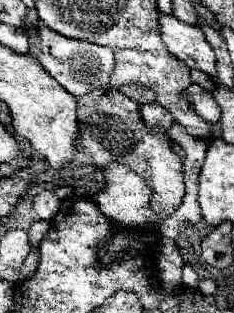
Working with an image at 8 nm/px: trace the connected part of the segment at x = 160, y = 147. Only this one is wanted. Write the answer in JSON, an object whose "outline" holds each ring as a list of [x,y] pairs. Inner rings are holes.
{"outline":[[[101,88],[99,92],[89,92],[87,96],[77,98],[77,116],[79,116],[79,152],[85,152],[93,158],[95,170],[95,186],[103,188],[103,168],[109,162],[119,162],[139,174],[145,184],[151,188],[151,208],[159,218],[169,218],[181,204],[185,196],[185,180],[183,180],[183,162],[171,150],[167,134],[149,132],[139,116],[139,106],[125,94],[113,88]]]}

